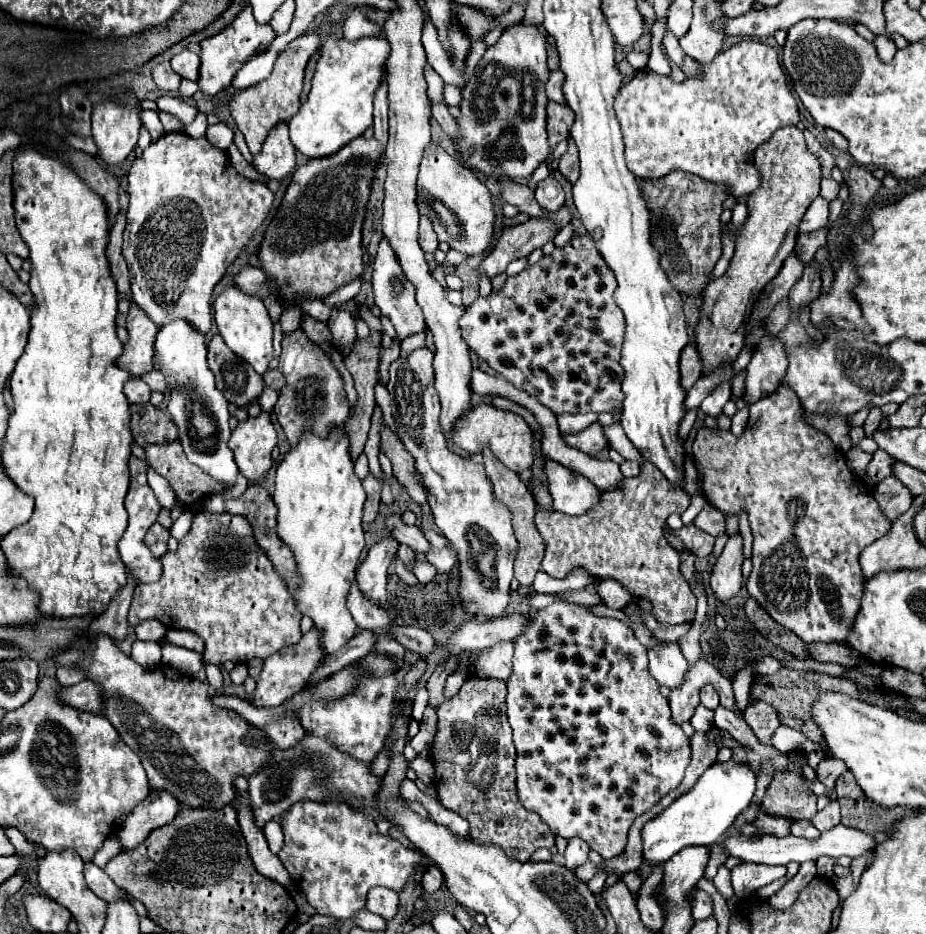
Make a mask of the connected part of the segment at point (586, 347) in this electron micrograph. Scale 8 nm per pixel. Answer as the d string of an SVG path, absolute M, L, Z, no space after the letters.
M586 234L570 240L564 248L556 248L550 256L544 256L520 274L510 276L500 292L492 292L488 298L478 296L458 320L458 326L470 350L518 390L528 392L554 414L612 412L614 408L622 408L624 402L624 392L620 388L622 380L618 380L624 374L618 364L624 340L624 318L622 310L614 304L614 288L614 274L594 248L594 240Z

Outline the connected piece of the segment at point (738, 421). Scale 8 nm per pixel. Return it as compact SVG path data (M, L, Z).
M739 409L735 415L731 418L731 432L735 436L740 436L746 429L749 420L749 409Z

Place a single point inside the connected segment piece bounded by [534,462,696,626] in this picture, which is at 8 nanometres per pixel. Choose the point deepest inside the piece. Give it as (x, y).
(622, 538)

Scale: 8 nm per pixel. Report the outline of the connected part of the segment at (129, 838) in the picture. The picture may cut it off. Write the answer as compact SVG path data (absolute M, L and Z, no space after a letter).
M152 792L144 802L140 802L134 812L124 820L118 840L122 850L134 850L152 830L170 824L178 814L178 800L166 792Z

